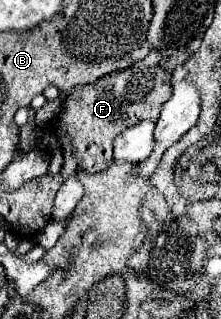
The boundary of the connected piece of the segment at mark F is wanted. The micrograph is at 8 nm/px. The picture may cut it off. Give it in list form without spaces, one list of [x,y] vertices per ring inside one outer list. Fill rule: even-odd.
[[[152,49],[138,65],[124,69],[122,73],[112,73],[110,77],[100,77],[98,81],[74,89],[68,93],[60,105],[56,121],[46,129],[60,145],[70,143],[78,167],[88,173],[100,173],[112,163],[112,143],[128,127],[150,119],[156,121],[160,107],[170,99],[172,83],[170,73],[162,67],[164,57],[158,49]]]

